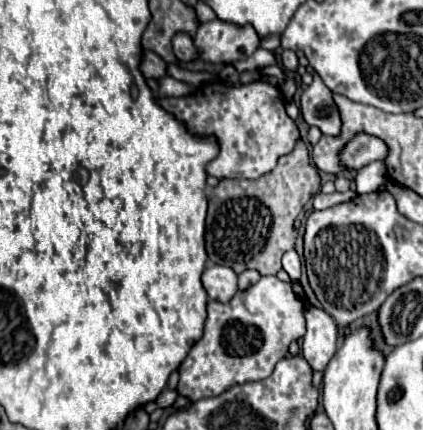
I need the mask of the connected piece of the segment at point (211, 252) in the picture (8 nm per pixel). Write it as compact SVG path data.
M303 141L297 143L293 153L279 157L277 167L259 179L221 179L209 193L205 223L209 261L231 267L235 273L257 269L261 275L275 275L281 269L283 253L295 245L293 223L297 215L319 189L319 171L309 161Z

